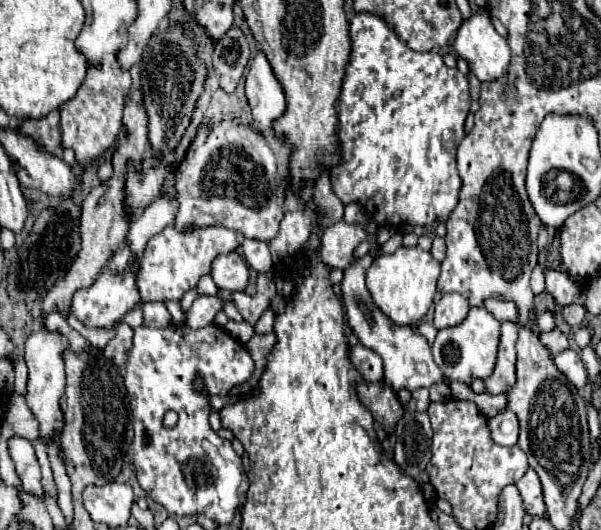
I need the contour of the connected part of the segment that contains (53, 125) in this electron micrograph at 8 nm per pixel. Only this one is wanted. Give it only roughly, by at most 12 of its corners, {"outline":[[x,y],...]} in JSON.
{"outline":[[58,110],[40,120],[24,120],[20,130],[48,152],[74,160],[60,148]]}

